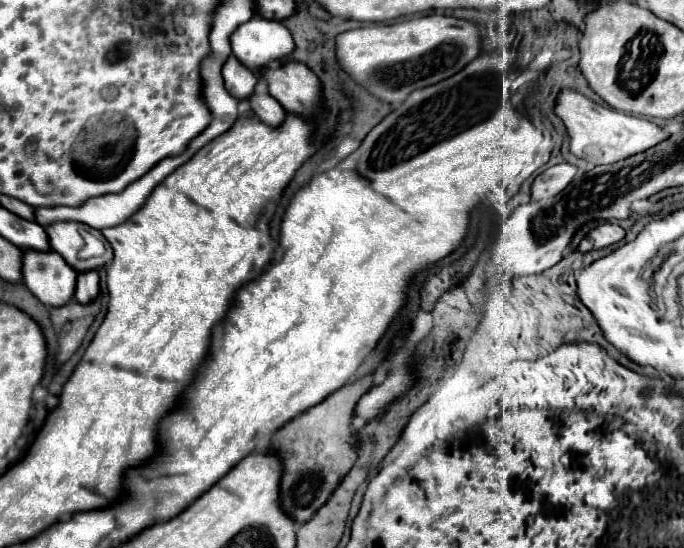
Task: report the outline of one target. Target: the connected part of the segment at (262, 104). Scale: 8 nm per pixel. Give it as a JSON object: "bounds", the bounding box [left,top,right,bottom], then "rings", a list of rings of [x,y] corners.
{"bounds":[249,94,287,128],"rings":[[[253,94],[249,98],[249,104],[251,104],[251,110],[259,116],[261,122],[265,122],[267,126],[273,126],[273,128],[279,128],[287,116],[287,112],[283,110],[283,106],[269,94]]]}

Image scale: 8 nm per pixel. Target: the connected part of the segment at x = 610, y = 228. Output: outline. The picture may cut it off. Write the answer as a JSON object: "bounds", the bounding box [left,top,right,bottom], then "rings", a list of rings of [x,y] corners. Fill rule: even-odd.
{"bounds":[581,222,625,252],"rings":[[[603,222],[597,228],[593,228],[583,240],[581,240],[581,250],[589,252],[589,250],[599,250],[605,248],[613,242],[619,242],[625,236],[625,230],[619,224],[611,224],[611,222]]]}

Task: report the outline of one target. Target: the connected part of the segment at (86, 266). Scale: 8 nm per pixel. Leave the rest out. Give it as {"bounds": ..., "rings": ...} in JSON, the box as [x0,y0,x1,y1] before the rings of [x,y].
{"bounds":[47,222,111,272],"rings":[[[55,222],[55,224],[47,226],[47,236],[49,236],[51,248],[55,252],[59,252],[65,258],[65,262],[77,272],[99,270],[111,260],[111,254],[91,258],[91,260],[79,260],[77,258],[77,252],[85,246],[85,242],[79,234],[79,224],[77,222]]]}

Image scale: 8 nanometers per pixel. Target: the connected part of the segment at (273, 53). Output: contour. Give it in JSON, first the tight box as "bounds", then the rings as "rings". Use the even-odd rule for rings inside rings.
{"bounds":[231,16,295,72],"rings":[[[257,16],[233,32],[231,48],[245,68],[259,72],[261,68],[285,60],[295,50],[295,42],[279,20]]]}

